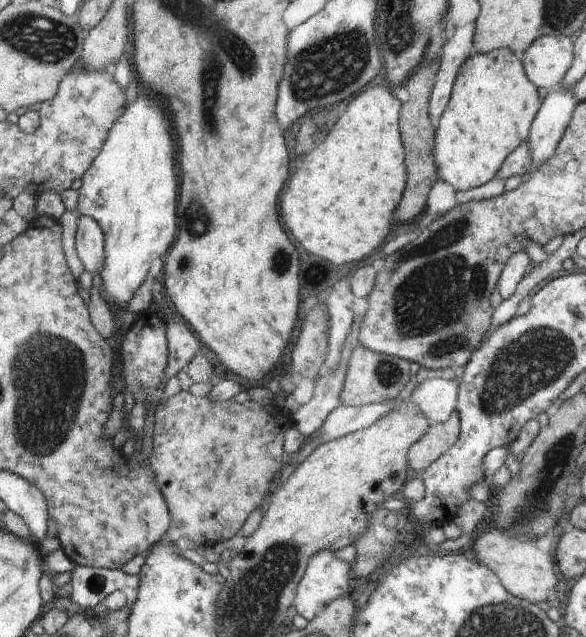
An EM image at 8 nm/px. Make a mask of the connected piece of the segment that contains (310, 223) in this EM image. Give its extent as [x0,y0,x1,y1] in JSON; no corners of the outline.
[281,85,406,265]

